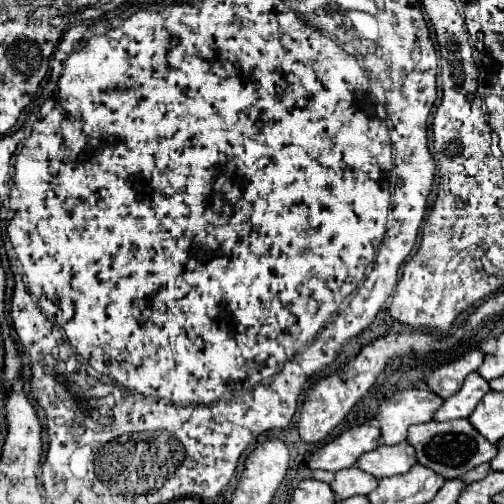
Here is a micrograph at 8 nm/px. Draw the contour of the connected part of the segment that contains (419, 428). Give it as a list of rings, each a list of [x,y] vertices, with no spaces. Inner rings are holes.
[[[454,419],[454,421],[446,421],[446,423],[428,421],[428,423],[412,425],[408,429],[406,441],[414,447],[418,463],[440,473],[444,479],[460,477],[462,473],[478,467],[480,463],[488,463],[492,459],[492,455],[498,453],[496,445],[492,445],[484,437],[480,437],[480,433],[470,425],[468,419]]]

